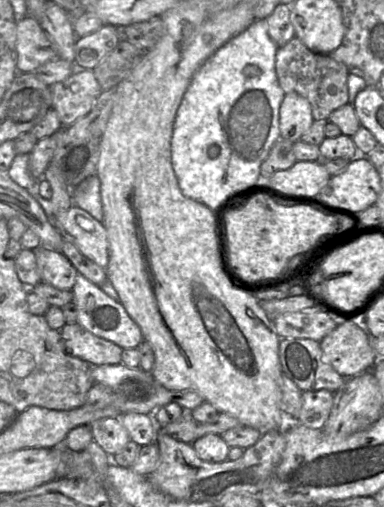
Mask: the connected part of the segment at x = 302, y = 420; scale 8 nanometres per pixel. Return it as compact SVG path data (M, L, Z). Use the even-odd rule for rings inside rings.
M326 389L302 392L302 405L296 422L312 429L322 429L332 405L334 393Z

